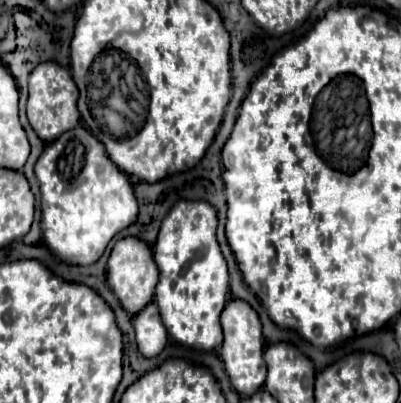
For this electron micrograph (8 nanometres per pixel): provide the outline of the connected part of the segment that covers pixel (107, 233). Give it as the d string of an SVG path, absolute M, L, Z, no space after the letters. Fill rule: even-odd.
M82 125L50 141L36 163L42 207L42 239L62 261L90 265L98 261L110 239L138 215L128 177L112 165L106 149Z

